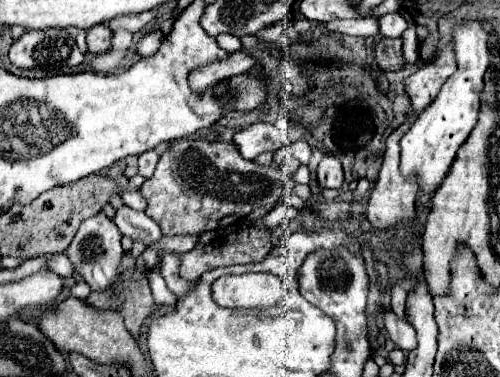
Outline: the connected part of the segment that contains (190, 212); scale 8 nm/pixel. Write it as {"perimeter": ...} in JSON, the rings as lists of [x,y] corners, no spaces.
{"perimeter":[[[181,138],[169,144],[167,152],[157,162],[155,174],[149,180],[145,180],[139,192],[147,200],[145,214],[159,224],[163,236],[185,236],[185,234],[201,236],[205,232],[217,232],[227,228],[233,222],[233,218],[235,222],[241,222],[255,208],[273,210],[283,196],[291,194],[291,188],[293,180],[281,168],[259,166],[253,160],[241,158],[233,142],[207,142],[203,138]]]}

